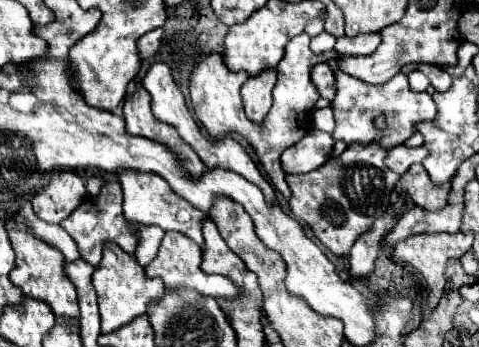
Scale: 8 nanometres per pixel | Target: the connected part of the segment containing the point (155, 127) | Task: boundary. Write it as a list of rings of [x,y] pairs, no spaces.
[[[140,85],[136,89],[136,93],[132,93],[126,103],[124,103],[124,119],[126,119],[126,131],[130,135],[140,135],[152,141],[158,141],[162,145],[170,145],[170,149],[174,149],[174,153],[182,153],[182,157],[186,157],[186,169],[190,169],[190,173],[194,173],[194,177],[198,177],[198,173],[206,173],[206,165],[198,159],[198,155],[194,153],[194,149],[190,149],[190,145],[186,145],[182,141],[182,137],[178,137],[178,131],[162,121],[158,121],[152,111],[150,111],[150,95],[146,93],[146,89]]]

